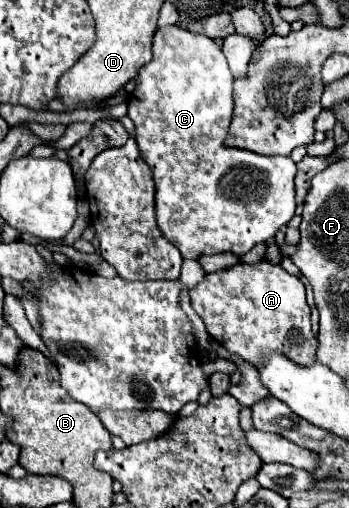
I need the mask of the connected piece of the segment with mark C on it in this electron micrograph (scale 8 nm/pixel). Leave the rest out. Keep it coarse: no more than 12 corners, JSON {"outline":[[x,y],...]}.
{"outline":[[160,27],[128,117],[184,259],[296,211],[296,163],[224,147],[232,75]]}

